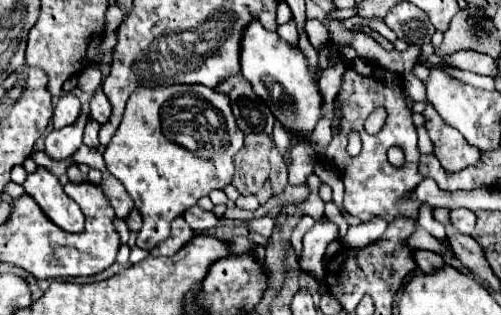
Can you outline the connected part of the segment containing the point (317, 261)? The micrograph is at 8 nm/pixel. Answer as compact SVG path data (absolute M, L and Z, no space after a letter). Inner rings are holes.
M315 222L315 226L303 236L303 254L299 260L299 266L307 272L311 272L315 278L323 278L323 256L327 246L337 240L339 228L335 222Z

